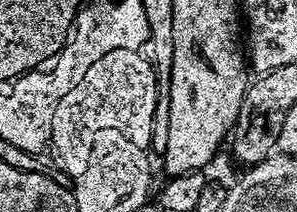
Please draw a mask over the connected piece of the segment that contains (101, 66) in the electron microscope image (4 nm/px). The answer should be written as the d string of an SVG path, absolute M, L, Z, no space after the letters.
M122 47L105 53L105 57L91 65L89 73L85 73L85 77L81 77L79 83L73 85L69 93L65 93L65 97L61 97L53 117L51 143L59 150L59 159L65 166L71 167L70 169L82 169L93 165L93 161L97 161L97 153L103 151L103 145L111 147L111 137L131 139L127 143L133 145L133 149L137 151L141 147L153 149L155 110L161 105L161 88L156 64L152 60L150 63L143 53L142 50L133 47Z

